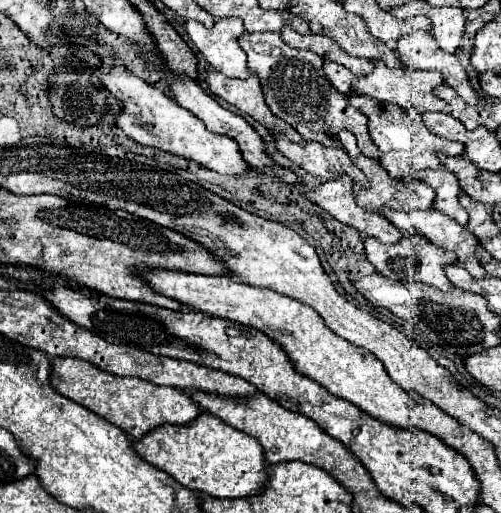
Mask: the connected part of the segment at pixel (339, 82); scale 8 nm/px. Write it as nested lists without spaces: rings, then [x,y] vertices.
[[[381,60],[375,62],[375,70],[367,76],[355,76],[351,74],[347,68],[335,64],[335,62],[325,62],[323,64],[325,76],[327,80],[345,96],[351,94],[359,94],[359,96],[371,96],[383,102],[391,102],[397,104],[405,110],[415,108],[419,112],[429,112],[429,110],[437,110],[437,112],[449,112],[449,106],[439,100],[437,96],[433,96],[433,88],[443,84],[443,78],[439,76],[439,72],[427,72],[427,70],[409,70],[407,66],[403,68],[389,68],[387,64],[383,64]]]

